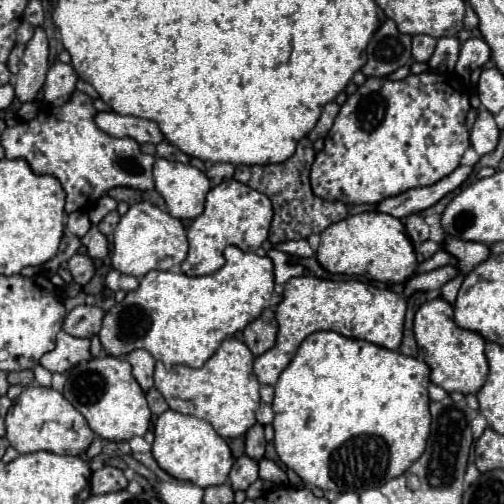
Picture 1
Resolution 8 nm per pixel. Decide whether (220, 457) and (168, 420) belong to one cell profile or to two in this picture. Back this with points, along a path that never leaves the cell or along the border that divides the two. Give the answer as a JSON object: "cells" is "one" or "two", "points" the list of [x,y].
{"cells":"one","points":[[206,438],[196,433],[181,421]]}

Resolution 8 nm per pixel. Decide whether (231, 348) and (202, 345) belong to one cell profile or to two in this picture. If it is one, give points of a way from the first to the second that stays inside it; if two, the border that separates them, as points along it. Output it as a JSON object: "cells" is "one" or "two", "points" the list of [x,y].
{"cells":"two","points":[[157,362],[162,361],[168,369],[174,365],[181,364],[199,369],[214,355],[218,347],[227,338],[236,336]]}

